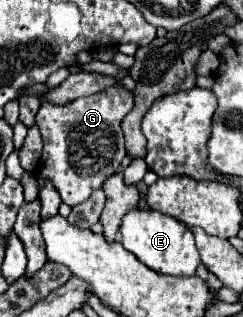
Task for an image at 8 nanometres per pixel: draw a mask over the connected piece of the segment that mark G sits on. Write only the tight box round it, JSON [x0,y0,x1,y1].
[34,87,132,207]

